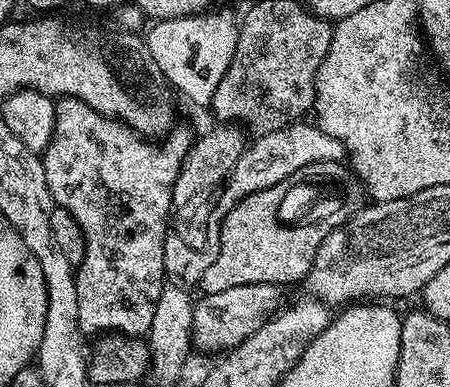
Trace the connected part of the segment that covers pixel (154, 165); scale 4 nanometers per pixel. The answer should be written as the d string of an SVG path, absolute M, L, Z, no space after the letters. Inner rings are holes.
M66 96L56 100L54 134L50 138L50 146L46 146L46 150L42 153L42 159L44 161L44 173L46 174L46 186L52 195L53 205L70 210L70 214L74 214L74 222L78 222L78 226L82 226L82 234L86 238L86 254L75 269L76 285L78 286L78 326L85 337L96 338L101 334L119 334L120 336L140 338L148 333L154 322L154 306L158 306L158 298L166 286L164 239L170 234L170 217L174 212L172 187L178 178L182 162L194 143L194 136L180 127L173 127L172 131L163 137L162 142L149 142L139 132L129 128L127 124L113 117L104 116L98 110L86 106L86 102L82 102L78 98Z

